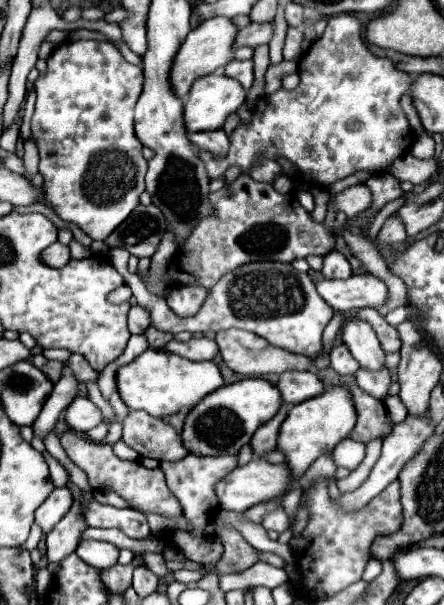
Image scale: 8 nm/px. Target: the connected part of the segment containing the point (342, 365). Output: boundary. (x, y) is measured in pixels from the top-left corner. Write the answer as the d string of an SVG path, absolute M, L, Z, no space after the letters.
M336 344L330 352L330 366L338 372L338 374L354 374L360 366L356 364L356 360L352 360L352 354L348 352L346 344Z

